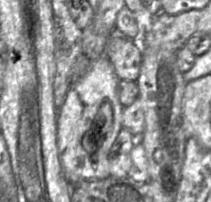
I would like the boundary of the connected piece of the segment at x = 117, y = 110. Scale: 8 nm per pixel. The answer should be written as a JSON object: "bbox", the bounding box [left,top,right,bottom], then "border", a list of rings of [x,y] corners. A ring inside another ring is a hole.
{"bbox":[57,55,125,186],"border":[[[106,55],[92,60],[84,75],[69,88],[57,115],[57,147],[64,178],[75,186],[82,181],[110,177],[109,152],[123,128],[125,107],[119,99],[117,77]]]}

